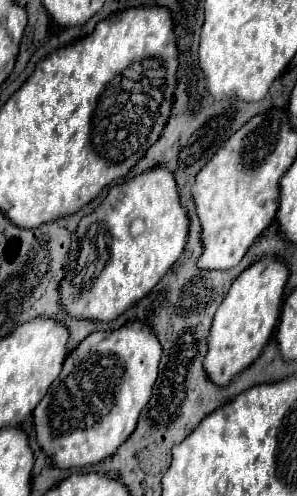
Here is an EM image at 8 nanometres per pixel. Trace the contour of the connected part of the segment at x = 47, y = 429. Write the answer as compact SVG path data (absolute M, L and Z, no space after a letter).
M141 322L113 332L93 332L67 356L61 374L33 412L37 444L55 468L97 464L107 458L107 452L117 452L151 398L159 360L159 340Z

